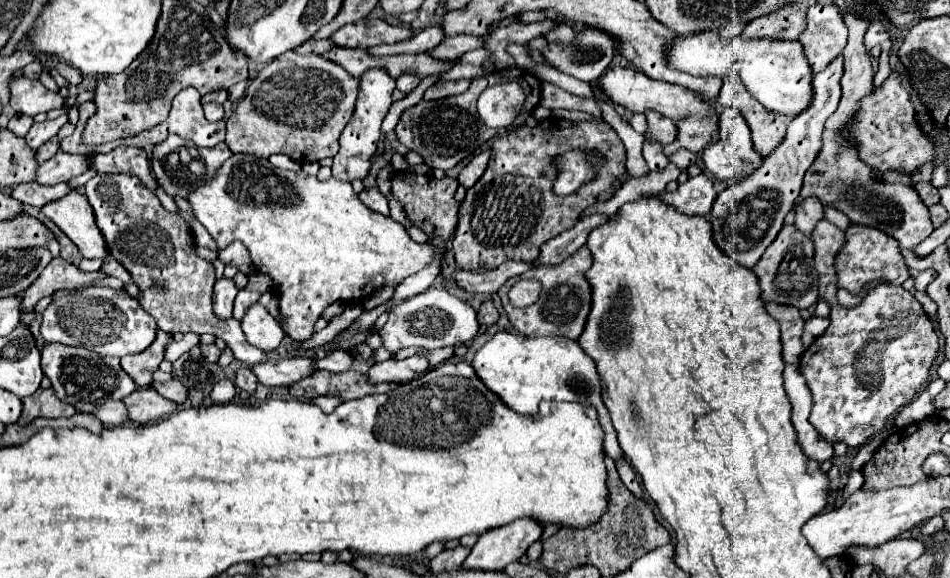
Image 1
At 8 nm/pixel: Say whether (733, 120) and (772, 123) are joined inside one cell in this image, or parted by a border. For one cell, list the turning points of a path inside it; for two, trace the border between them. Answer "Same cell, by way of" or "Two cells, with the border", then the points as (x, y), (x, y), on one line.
Two cells, with the border (723, 107), (734, 106), (741, 110), (751, 131), (753, 148), (755, 148), (755, 152), (759, 154), (760, 159), (763, 159)

